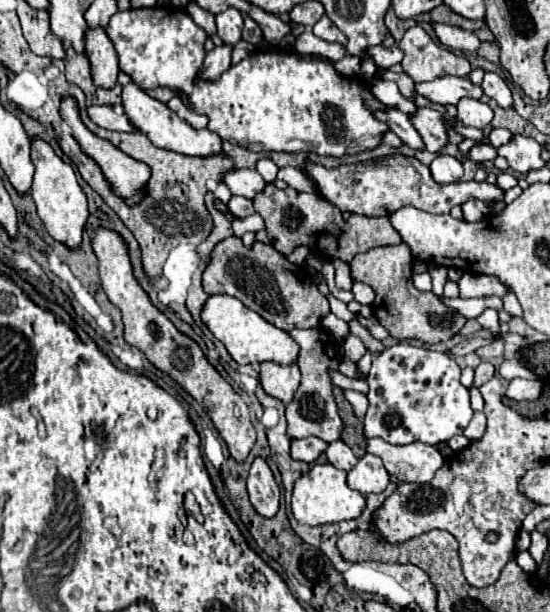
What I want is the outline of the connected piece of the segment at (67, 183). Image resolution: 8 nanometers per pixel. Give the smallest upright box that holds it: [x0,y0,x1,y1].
[32,139,90,251]

